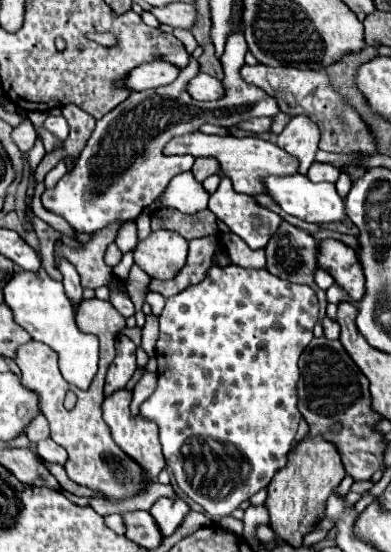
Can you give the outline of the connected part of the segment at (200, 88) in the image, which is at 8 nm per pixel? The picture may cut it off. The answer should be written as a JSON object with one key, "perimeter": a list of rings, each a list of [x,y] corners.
{"perimeter":[[[198,73],[188,85],[186,91],[192,99],[196,101],[214,101],[220,99],[224,95],[224,87],[222,81],[218,81],[216,77],[210,77],[206,73]]]}

